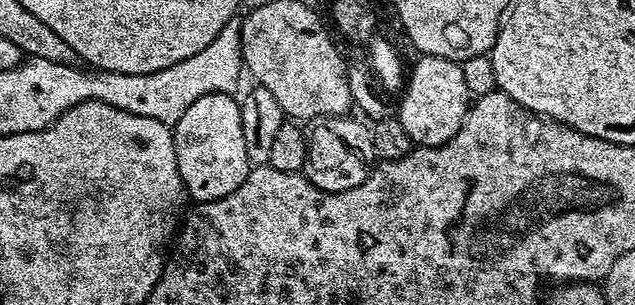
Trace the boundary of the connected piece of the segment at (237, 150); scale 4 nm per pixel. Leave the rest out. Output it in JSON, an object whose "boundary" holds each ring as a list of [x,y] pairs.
{"boundary":[[[212,94],[202,96],[179,116],[179,120],[171,127],[173,132],[173,143],[175,144],[175,160],[179,164],[179,176],[185,185],[185,193],[194,203],[210,202],[219,200],[243,180],[247,180],[251,169],[251,163],[247,156],[247,144],[243,144],[243,120],[241,119],[241,104],[233,94]]]}

